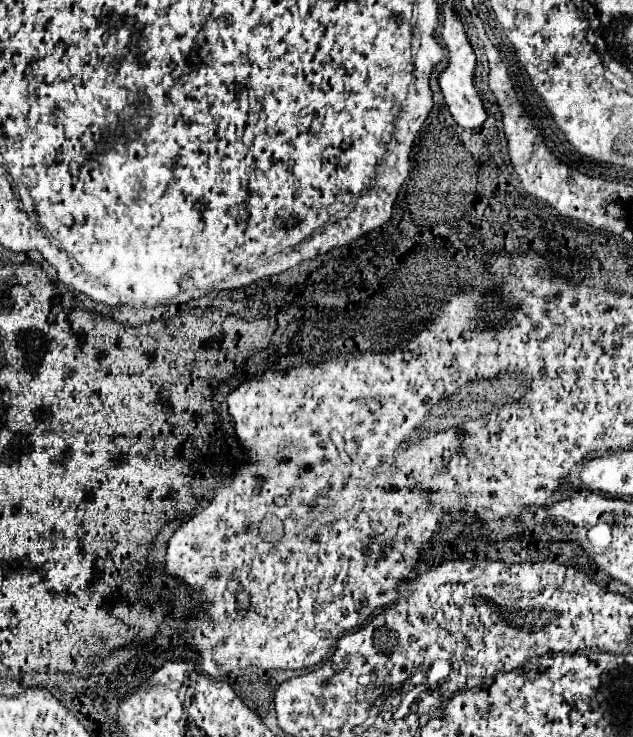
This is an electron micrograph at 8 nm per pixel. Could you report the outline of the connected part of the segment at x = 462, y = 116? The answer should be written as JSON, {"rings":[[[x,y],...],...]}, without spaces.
{"rings":[[[444,12],[444,26],[442,26],[442,40],[444,46],[448,48],[448,66],[438,74],[438,84],[444,94],[446,106],[452,114],[452,118],[464,126],[464,128],[480,128],[482,122],[486,120],[486,110],[482,108],[482,100],[474,90],[472,78],[474,78],[474,68],[476,68],[476,56],[474,50],[466,38],[464,26],[458,18],[458,12]]]}

